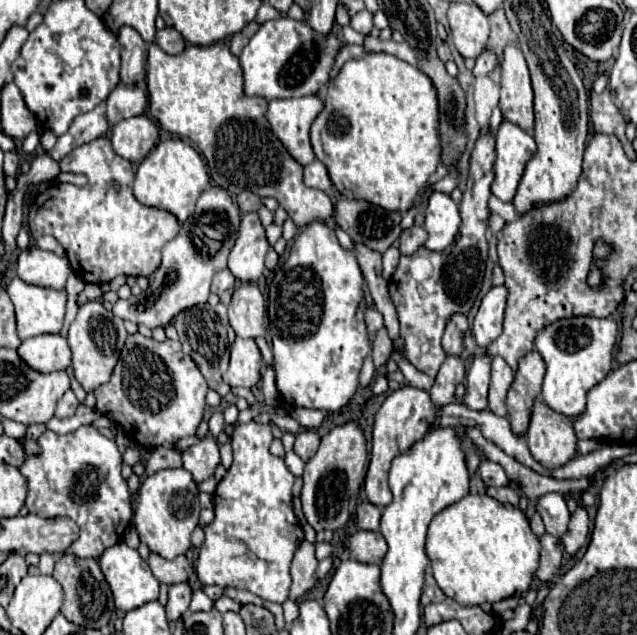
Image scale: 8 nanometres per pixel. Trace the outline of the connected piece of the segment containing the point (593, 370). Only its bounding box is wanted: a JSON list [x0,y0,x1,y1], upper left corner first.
[535,317,617,417]

